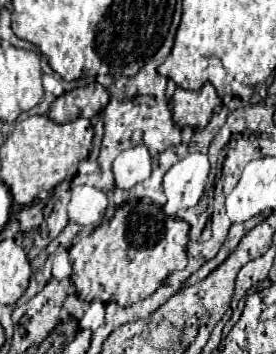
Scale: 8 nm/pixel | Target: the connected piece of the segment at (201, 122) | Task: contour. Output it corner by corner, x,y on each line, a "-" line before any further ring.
205,83
199,91
187,91
177,87
173,97
173,121
179,129
191,127
191,129
205,129
213,111
221,105
221,99
215,93
215,87
211,83

